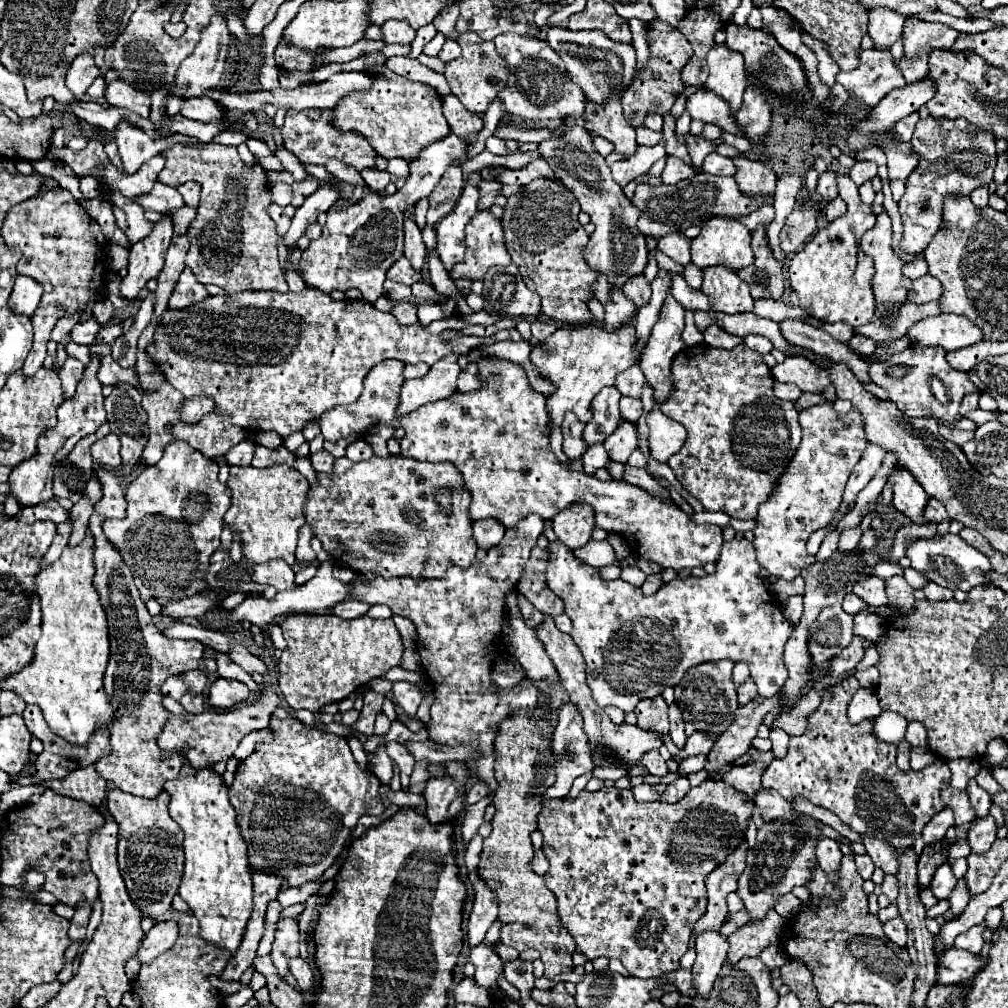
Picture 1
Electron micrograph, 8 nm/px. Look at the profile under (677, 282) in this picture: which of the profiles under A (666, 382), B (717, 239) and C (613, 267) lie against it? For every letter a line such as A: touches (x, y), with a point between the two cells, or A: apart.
A: touches (677, 301)
B: apart
C: apart

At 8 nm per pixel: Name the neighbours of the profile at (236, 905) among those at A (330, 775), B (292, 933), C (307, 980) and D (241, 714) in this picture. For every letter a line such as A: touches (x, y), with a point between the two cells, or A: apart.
A: touches (239, 830)
B: apart
C: apart
D: touches (198, 768)

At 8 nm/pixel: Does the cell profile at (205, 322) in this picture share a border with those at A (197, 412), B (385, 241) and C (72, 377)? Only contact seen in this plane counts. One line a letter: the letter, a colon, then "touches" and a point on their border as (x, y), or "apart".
A: touches (206, 396)
B: touches (319, 289)
C: apart

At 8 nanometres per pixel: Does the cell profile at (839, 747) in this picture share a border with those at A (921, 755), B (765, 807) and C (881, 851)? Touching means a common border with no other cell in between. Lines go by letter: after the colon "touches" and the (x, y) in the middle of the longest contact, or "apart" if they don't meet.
A: touches (925, 766)
B: touches (775, 789)
C: touches (880, 840)

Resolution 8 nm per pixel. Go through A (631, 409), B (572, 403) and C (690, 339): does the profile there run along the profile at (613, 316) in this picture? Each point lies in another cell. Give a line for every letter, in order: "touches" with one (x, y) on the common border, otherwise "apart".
A: apart
B: touches (617, 329)
C: apart

